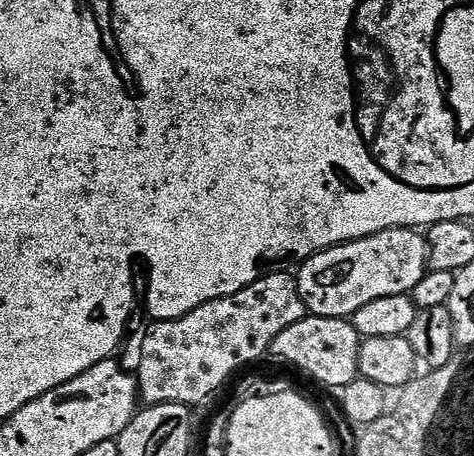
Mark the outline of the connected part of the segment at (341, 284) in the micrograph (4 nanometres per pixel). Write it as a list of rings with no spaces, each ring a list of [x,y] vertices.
[[[413,228],[384,230],[370,238],[356,238],[300,263],[296,271],[299,296],[306,311],[315,318],[352,319],[363,304],[383,300],[383,296],[412,295],[425,279],[429,264],[429,243],[424,233]]]

